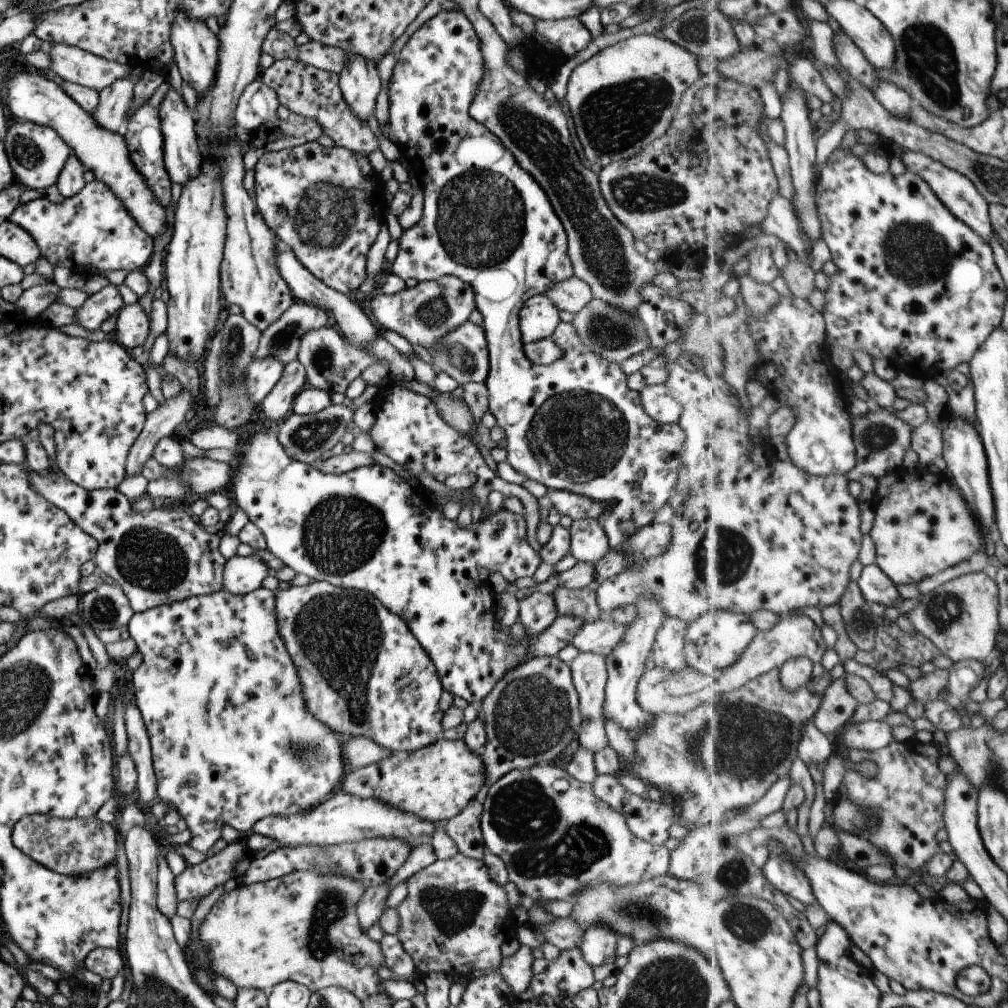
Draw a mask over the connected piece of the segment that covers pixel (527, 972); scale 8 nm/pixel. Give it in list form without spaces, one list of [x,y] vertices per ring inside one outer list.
[[[522,944],[516,954],[500,961],[498,972],[500,972],[502,980],[512,988],[515,996],[522,994],[528,988],[530,980],[534,976],[532,971],[534,960],[532,948]]]

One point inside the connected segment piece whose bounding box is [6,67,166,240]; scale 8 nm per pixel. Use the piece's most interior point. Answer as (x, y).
(37, 99)

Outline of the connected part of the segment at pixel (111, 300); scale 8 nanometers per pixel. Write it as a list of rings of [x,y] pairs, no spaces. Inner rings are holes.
[[[109,283],[104,288],[84,301],[80,308],[76,309],[76,324],[84,326],[90,332],[100,329],[102,322],[116,316],[126,304],[118,292],[118,288]]]

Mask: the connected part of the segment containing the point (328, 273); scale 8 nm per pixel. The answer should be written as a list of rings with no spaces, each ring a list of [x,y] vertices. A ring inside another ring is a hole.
[[[312,141],[281,151],[260,152],[254,173],[256,191],[256,200],[254,200],[254,202],[256,203],[256,208],[261,214],[261,217],[264,218],[268,228],[278,236],[281,245],[290,248],[296,255],[296,258],[304,265],[304,268],[306,268],[310,274],[313,274],[316,278],[324,282],[324,284],[327,284],[330,288],[345,295],[357,291],[360,284],[362,284],[367,277],[365,271],[367,254],[380,232],[380,226],[385,223],[386,215],[390,211],[390,196],[384,188],[384,182],[381,179],[381,176],[371,165],[367,155],[353,153],[347,148],[337,147],[336,145],[332,148],[326,148],[320,145],[317,141]]]

